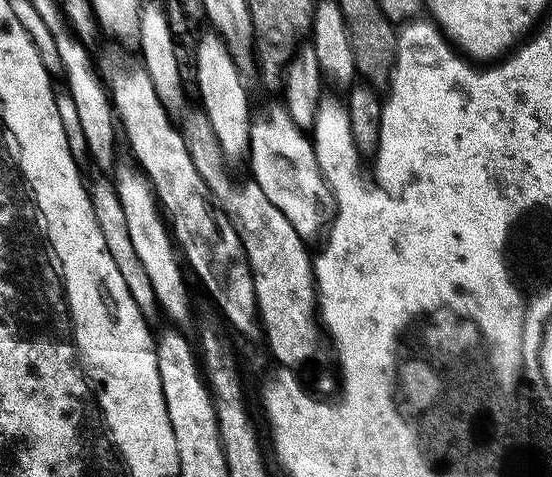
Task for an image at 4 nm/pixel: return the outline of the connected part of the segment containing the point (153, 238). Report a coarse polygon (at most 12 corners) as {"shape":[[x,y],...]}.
{"shape":[[123,165],[118,199],[129,245],[171,321],[193,311],[173,240],[149,185]]}

